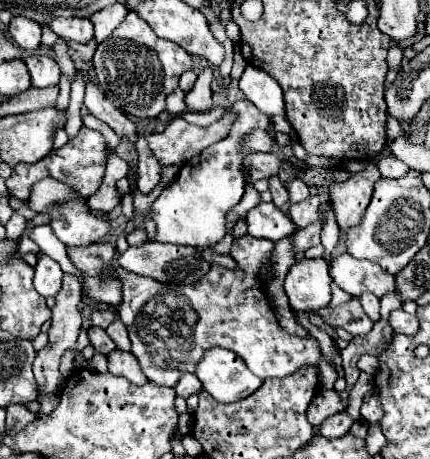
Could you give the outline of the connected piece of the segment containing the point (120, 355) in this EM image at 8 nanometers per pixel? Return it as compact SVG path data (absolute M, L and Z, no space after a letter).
M115 349L113 353L107 355L107 361L109 361L109 373L127 377L133 385L147 383L147 377L141 373L141 367L137 365L137 359L133 357L133 353L125 353L121 349Z

